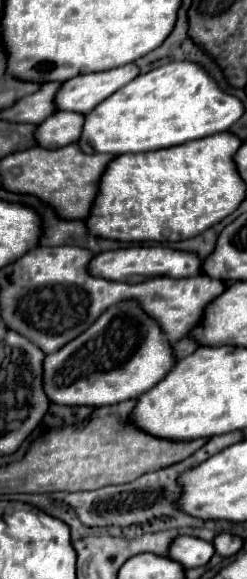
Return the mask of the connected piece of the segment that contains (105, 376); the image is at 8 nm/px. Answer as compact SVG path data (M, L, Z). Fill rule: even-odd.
M136 299L108 307L82 335L44 359L44 391L60 405L114 405L158 385L176 365L166 333Z

